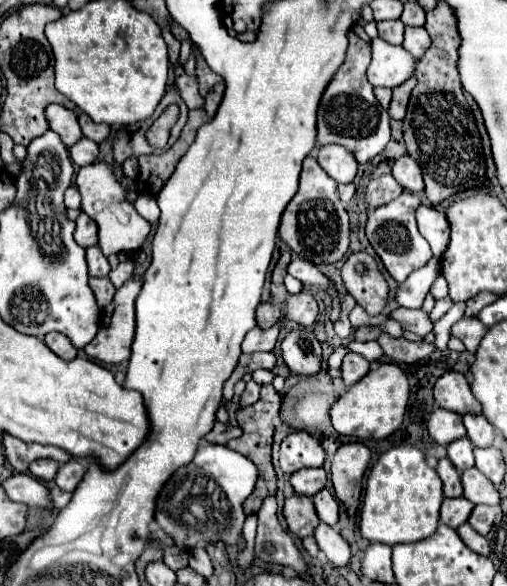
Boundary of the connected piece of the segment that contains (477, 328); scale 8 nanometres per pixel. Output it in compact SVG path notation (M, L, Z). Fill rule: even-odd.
M463 317L461 321L457 321L453 325L451 333L465 343L469 353L475 353L479 347L479 341L487 333L487 327L483 323L479 323L479 319L475 319L475 317Z

